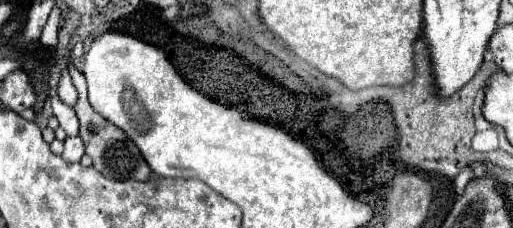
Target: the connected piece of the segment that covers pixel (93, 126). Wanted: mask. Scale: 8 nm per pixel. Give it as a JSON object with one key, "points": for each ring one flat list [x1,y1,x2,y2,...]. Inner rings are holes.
{"points":[[70,66,70,76,78,90,78,102,74,106,74,112,80,120,80,138,86,144,86,154,90,154,94,160,94,168,114,180,148,180,152,172,150,172,146,160,142,158,140,150,136,148,136,144,118,126,110,124,106,118,102,118,98,112,94,112,94,108,90,106,90,102,86,98,84,76,74,66]]}

